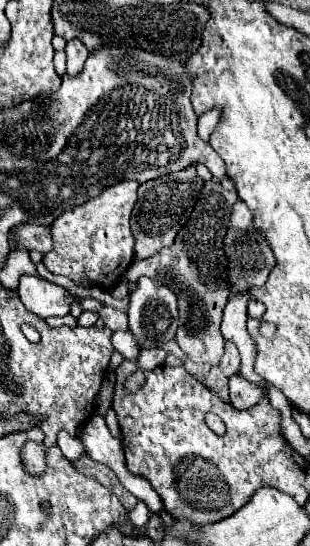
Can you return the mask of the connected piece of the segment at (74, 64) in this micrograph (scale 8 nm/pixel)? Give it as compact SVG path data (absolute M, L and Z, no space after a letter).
M71 39L65 51L67 51L67 75L75 75L85 65L89 51L81 39Z

